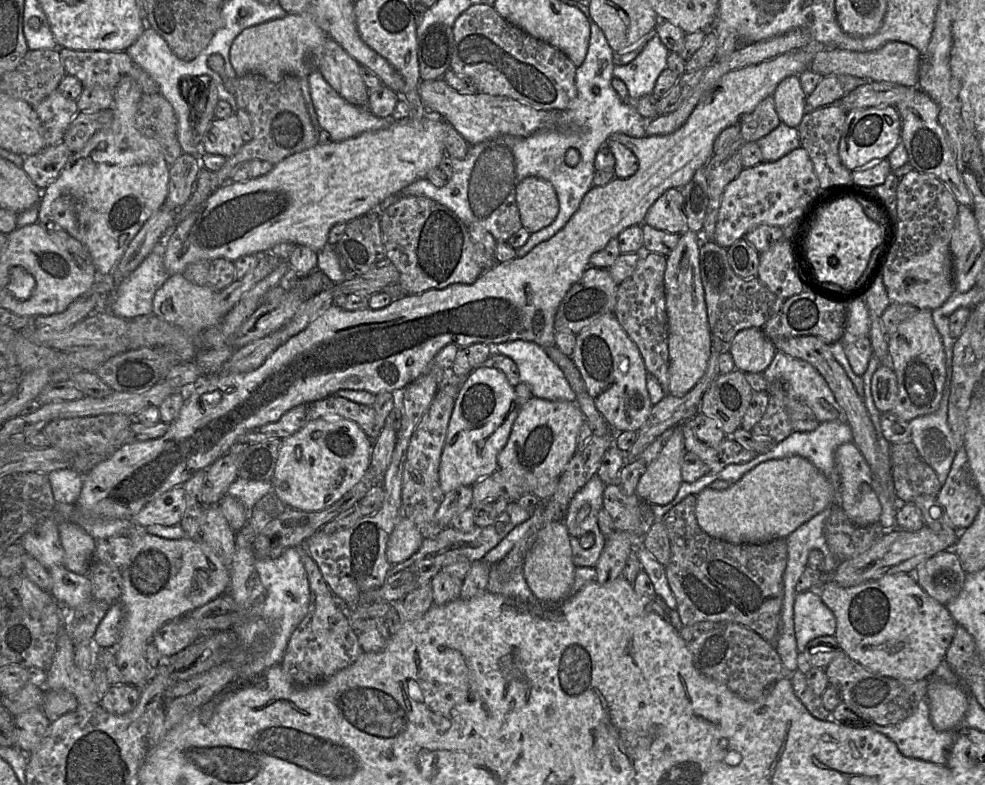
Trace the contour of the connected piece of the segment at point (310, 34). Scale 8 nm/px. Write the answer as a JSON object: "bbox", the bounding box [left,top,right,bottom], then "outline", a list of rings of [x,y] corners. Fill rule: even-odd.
{"bbox":[230,14,327,83],"outline":[[[287,14],[244,29],[232,42],[230,62],[238,77],[257,73],[274,83],[286,75],[301,79],[319,70],[327,38],[309,14]]]}

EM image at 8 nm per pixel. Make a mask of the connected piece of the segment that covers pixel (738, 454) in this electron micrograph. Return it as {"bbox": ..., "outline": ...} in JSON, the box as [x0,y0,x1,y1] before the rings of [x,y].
{"bbox":[680,421,759,473],"outline":[[[690,421],[682,423],[680,427],[686,452],[696,454],[707,465],[709,473],[718,473],[730,464],[747,463],[759,455],[745,449],[730,436],[716,446],[709,446],[697,438]]]}

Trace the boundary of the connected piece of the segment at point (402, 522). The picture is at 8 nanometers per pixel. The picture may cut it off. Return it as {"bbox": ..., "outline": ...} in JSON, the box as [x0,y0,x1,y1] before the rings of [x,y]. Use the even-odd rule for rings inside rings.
{"bbox":[386,515,423,565],"outline":[[[401,515],[388,539],[386,548],[388,562],[396,565],[405,561],[418,551],[423,540],[419,528]]]}

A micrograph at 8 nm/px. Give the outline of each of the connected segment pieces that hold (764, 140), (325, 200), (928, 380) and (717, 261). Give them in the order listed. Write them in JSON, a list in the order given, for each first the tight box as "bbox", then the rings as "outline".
[{"bbox":[757,122,801,162],"outline":[[[783,122],[759,139],[757,144],[762,152],[763,162],[775,162],[801,146],[798,130]]]},{"bbox":[164,112,447,275],"outline":[[[427,112],[427,116],[421,120],[406,119],[401,121],[393,121],[388,127],[376,130],[363,132],[355,137],[340,142],[331,142],[330,144],[317,144],[302,152],[293,154],[278,164],[275,164],[273,169],[266,175],[250,178],[244,182],[227,182],[218,188],[208,199],[192,212],[187,218],[176,224],[167,234],[165,239],[164,267],[169,275],[183,273],[189,264],[198,261],[212,261],[214,259],[223,258],[232,262],[245,255],[254,255],[259,252],[269,252],[279,243],[292,243],[296,245],[304,245],[315,252],[319,252],[328,245],[328,235],[330,229],[338,223],[348,223],[356,218],[359,218],[372,211],[377,211],[379,205],[388,196],[395,194],[404,187],[413,182],[427,178],[428,172],[439,167],[442,158],[446,155],[445,137],[447,123],[436,112]]]},{"bbox":[887,309,946,421],"outline":[[[919,309],[912,317],[901,322],[896,331],[888,335],[887,340],[898,383],[897,401],[890,412],[905,421],[935,412],[939,407],[946,383],[946,355],[942,338],[933,322],[932,310]]]},{"bbox":[699,241,783,344],"outline":[[[703,241],[699,249],[700,277],[704,289],[708,324],[711,333],[724,344],[730,344],[743,329],[762,328],[782,308],[783,299],[771,292],[759,279],[737,276],[727,257],[727,250],[714,241]]]}]

